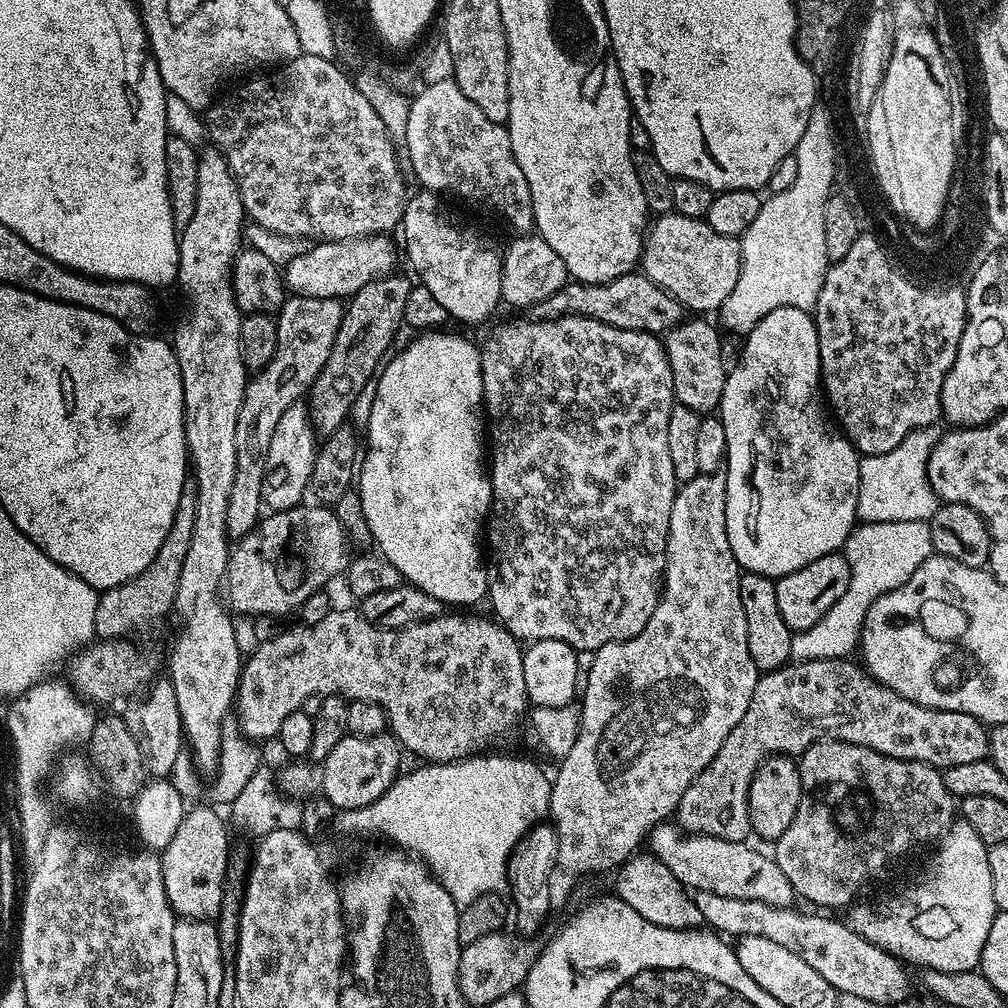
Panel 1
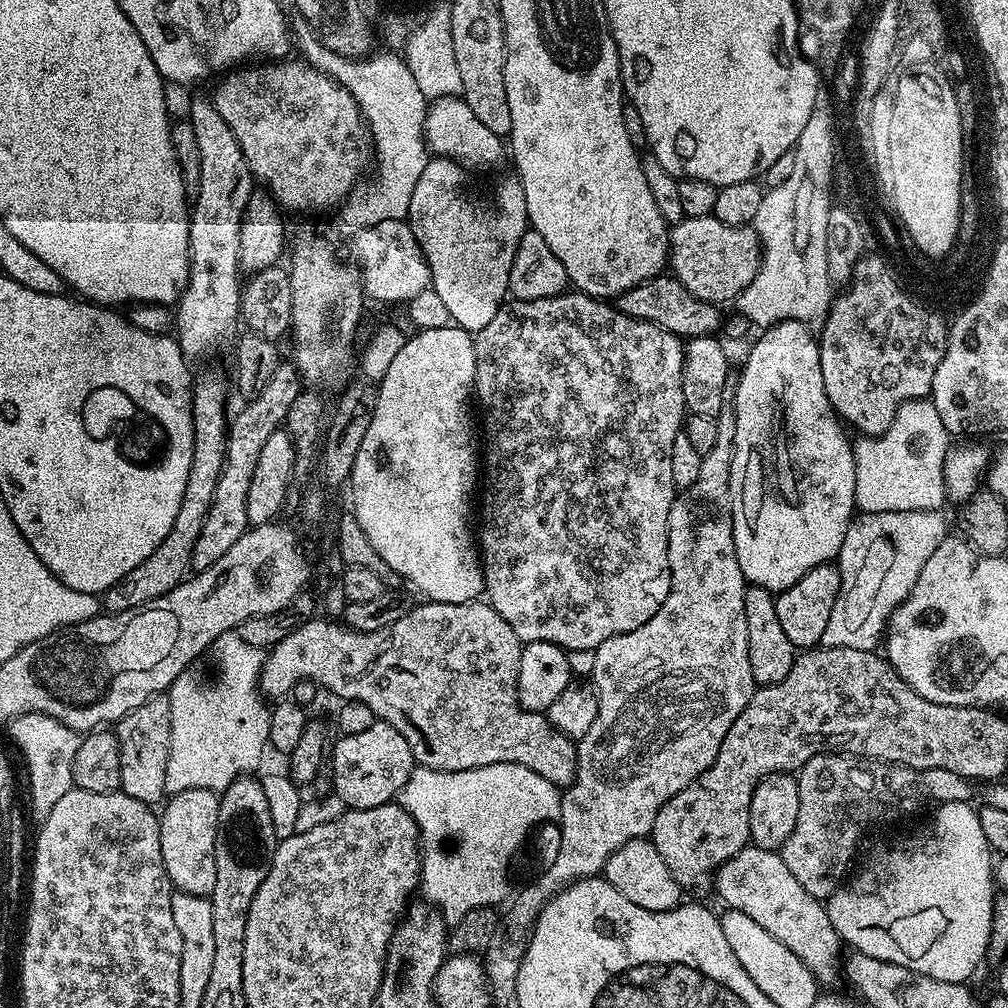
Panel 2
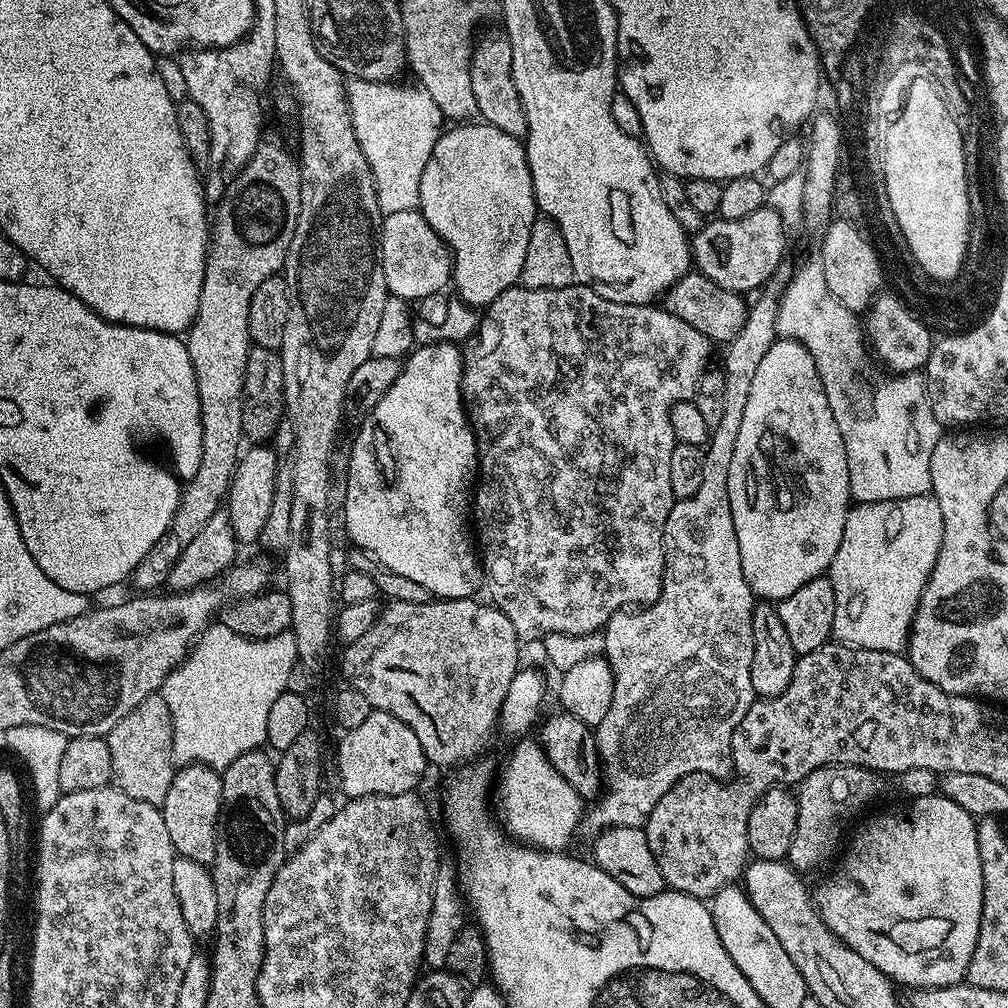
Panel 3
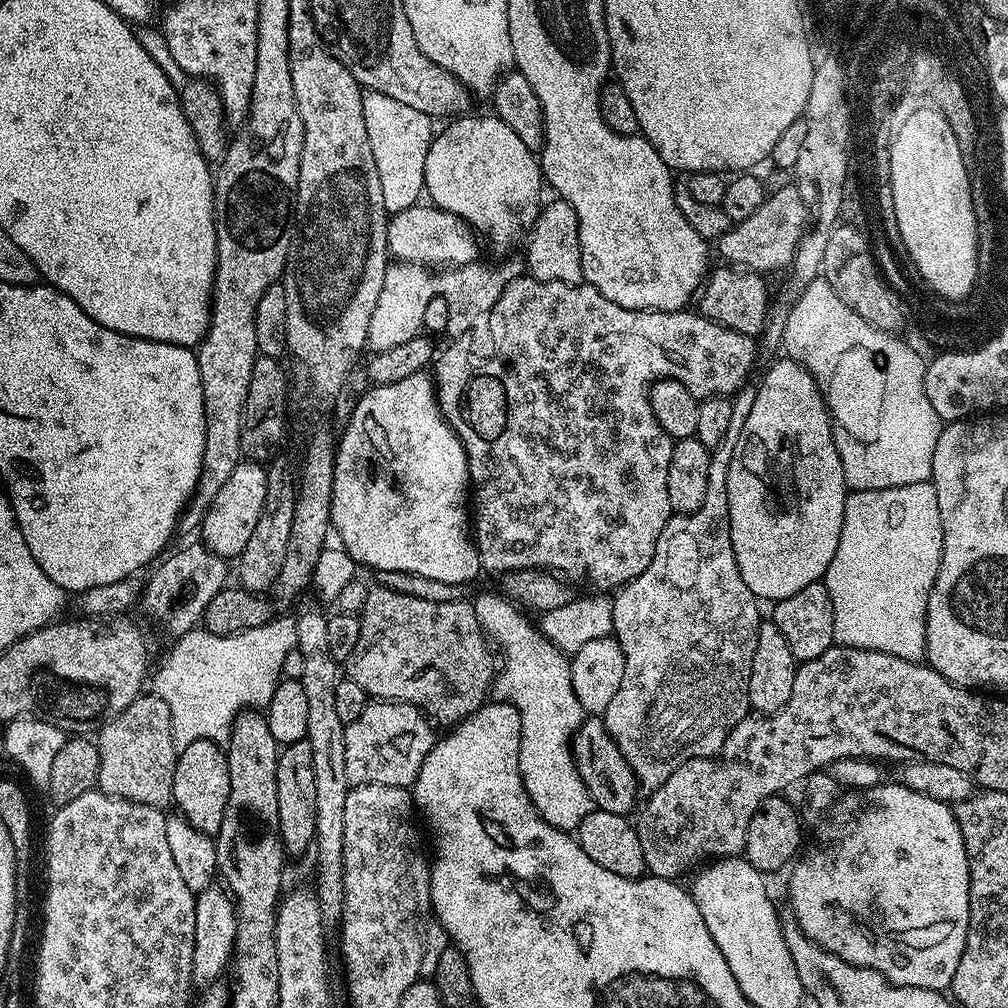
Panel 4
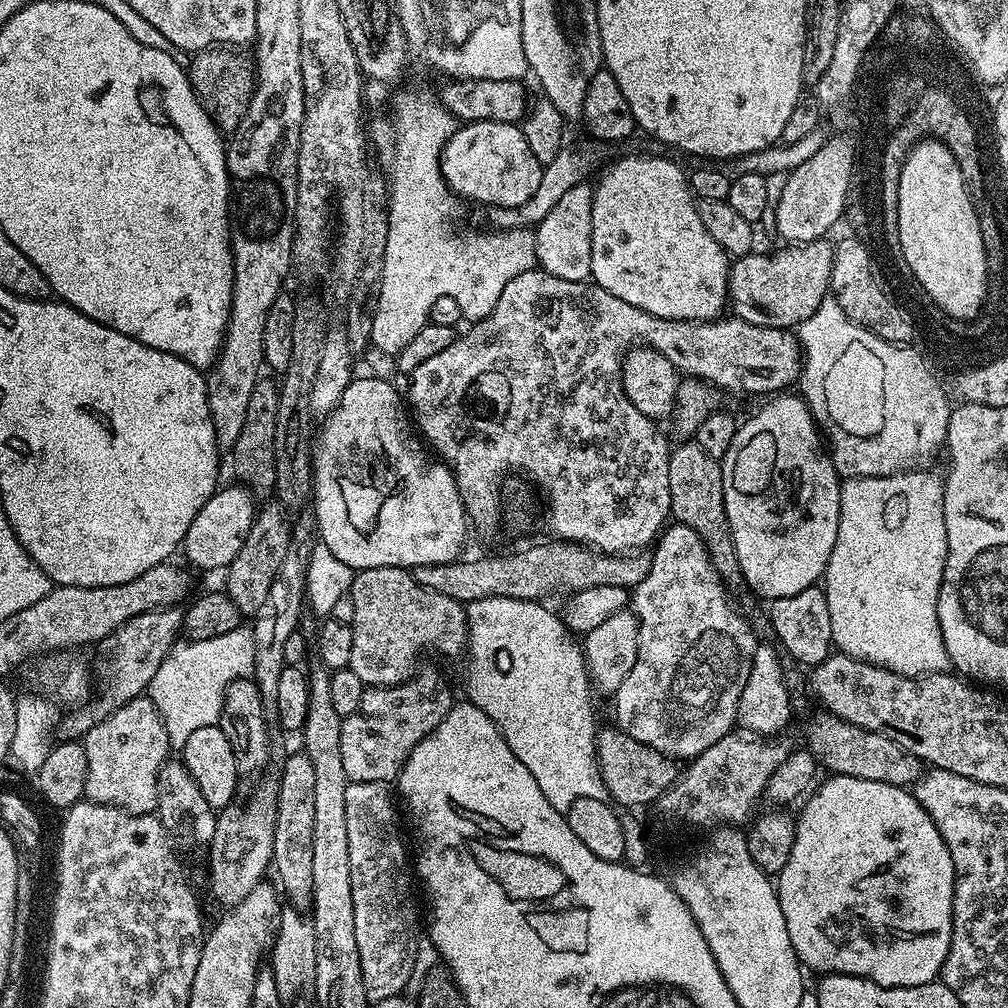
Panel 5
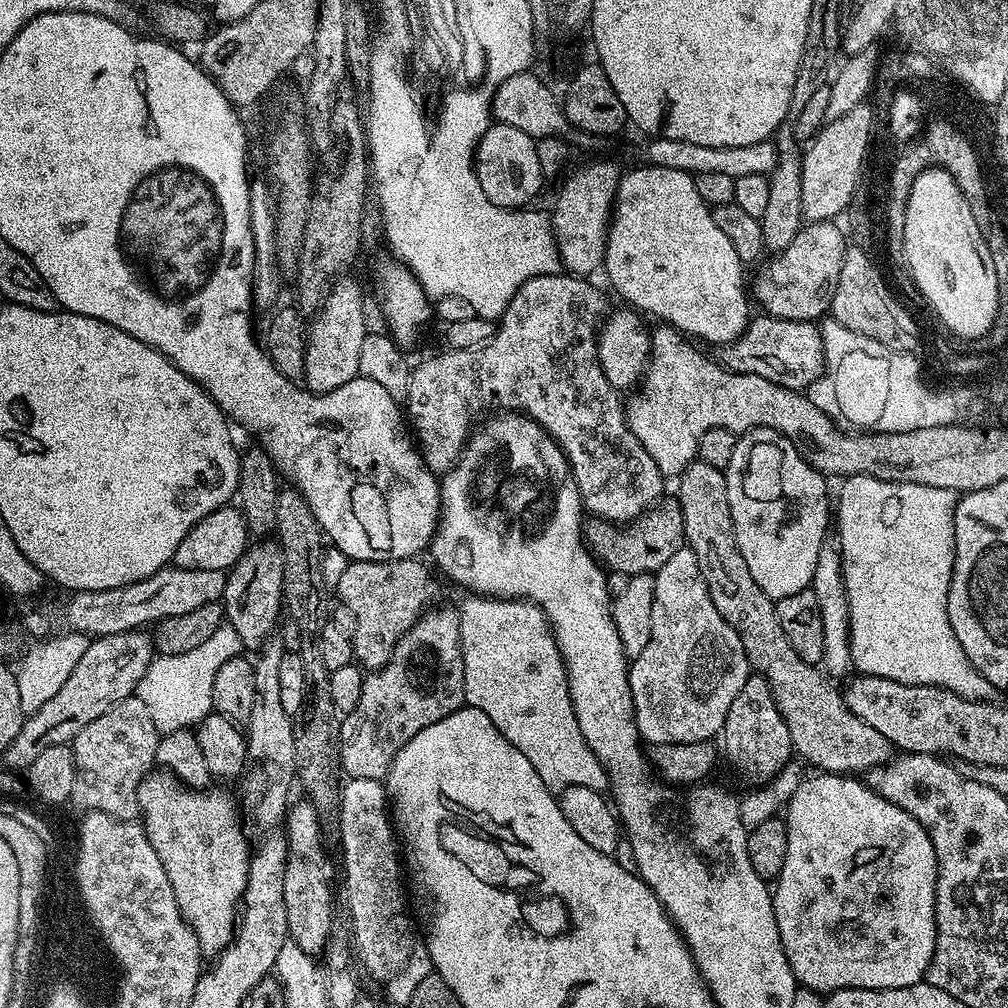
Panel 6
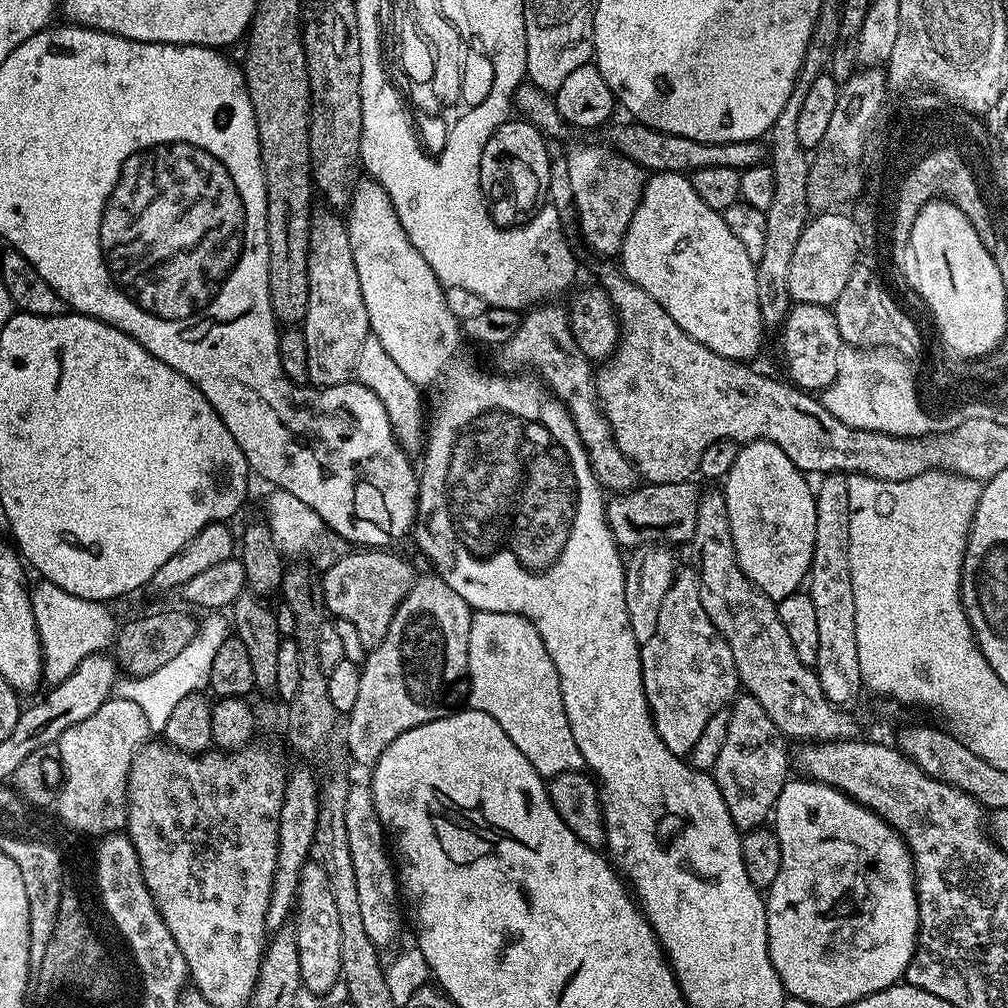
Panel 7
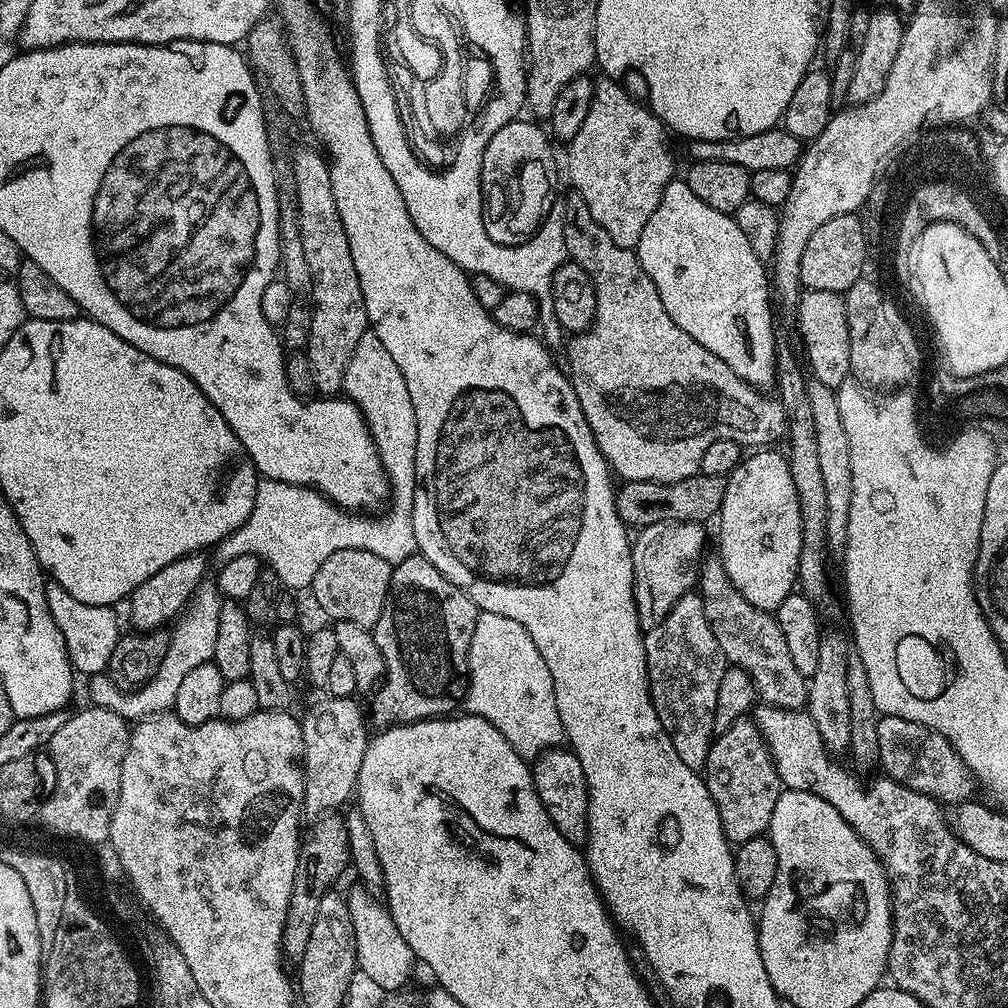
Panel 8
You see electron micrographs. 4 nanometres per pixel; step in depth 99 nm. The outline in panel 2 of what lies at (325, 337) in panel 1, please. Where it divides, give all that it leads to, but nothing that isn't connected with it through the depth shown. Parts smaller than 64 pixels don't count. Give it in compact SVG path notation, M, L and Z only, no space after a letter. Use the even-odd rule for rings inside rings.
M281 362L262 392L247 401L237 416L235 413L231 417L222 474L218 478L218 486L214 486L214 502L210 502L210 514L206 514L206 522L202 522L202 534L198 534L198 542L194 542L193 569L214 566L214 562L218 562L218 558L222 558L222 554L226 554L226 550L230 550L230 546L234 546L234 542L238 542L238 538L248 531L250 525L246 514L246 496L250 494L250 482L254 479L258 458L270 434L281 431L287 411L301 391L302 381L295 363Z

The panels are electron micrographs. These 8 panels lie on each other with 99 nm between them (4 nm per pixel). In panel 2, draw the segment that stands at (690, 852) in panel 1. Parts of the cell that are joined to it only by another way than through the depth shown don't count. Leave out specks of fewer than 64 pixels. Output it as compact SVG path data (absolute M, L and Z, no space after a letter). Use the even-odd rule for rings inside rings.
M755 846L742 849L716 871L714 892L728 903L731 911L754 918L766 934L778 938L778 942L782 942L803 967L812 971L817 985L841 983L842 941L830 922L827 907L806 894L798 878L794 878L786 862L782 862L779 851L771 852Z

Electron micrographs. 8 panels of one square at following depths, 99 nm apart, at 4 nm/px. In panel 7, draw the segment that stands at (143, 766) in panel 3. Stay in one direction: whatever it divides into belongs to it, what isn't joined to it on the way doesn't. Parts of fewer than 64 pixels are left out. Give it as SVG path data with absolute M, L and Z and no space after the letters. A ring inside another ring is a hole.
M113 695L86 722L77 722L70 726L66 734L62 734L58 741L58 748L64 753L68 770L68 786L65 788L61 808L67 820L76 827L87 829L91 838L103 838L109 834L116 834L128 822L128 775L133 758L141 747L150 740L150 729L146 722L146 714L142 714L135 702L126 702L126 698Z

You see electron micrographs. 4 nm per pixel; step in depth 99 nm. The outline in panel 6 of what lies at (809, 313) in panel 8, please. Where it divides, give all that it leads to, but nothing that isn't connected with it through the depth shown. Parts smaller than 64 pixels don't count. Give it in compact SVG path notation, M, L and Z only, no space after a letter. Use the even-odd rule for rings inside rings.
M767 314L753 315L746 330L731 344L723 345L718 359L738 374L758 374L766 382L797 390L811 389L824 372L824 347L819 327L811 320L783 320Z

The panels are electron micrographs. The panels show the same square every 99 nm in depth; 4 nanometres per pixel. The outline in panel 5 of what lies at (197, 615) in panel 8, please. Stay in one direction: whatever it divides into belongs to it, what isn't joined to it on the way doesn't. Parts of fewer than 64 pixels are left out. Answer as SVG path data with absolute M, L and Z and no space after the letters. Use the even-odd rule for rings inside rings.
M248 626L230 630L230 634L218 634L218 638L184 638L173 644L166 658L162 658L162 666L158 666L158 674L154 674L147 690L164 719L169 745L183 750L186 738L190 738L194 730L217 723L230 682L251 677L253 670L254 638Z

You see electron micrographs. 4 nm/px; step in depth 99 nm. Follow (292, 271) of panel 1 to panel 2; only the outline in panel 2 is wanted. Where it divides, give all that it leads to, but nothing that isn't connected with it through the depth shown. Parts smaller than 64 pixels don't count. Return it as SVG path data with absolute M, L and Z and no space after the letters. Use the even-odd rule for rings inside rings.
M405 219L384 220L367 228L354 237L350 247L360 269L365 295L371 299L406 304L421 290L431 287L429 264Z

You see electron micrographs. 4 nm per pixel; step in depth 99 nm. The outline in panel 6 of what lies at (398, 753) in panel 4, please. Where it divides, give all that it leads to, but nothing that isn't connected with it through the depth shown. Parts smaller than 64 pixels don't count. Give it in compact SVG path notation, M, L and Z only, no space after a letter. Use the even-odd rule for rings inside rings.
M436 607L421 612L416 624L402 634L386 666L365 675L358 706L339 721L340 768L345 777L383 781L398 750L418 730L434 726L464 704L460 614L455 607Z

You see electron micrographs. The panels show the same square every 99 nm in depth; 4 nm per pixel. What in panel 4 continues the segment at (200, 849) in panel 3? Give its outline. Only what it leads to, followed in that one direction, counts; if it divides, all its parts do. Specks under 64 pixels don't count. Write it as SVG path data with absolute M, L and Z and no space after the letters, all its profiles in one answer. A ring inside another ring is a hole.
M212 740L190 742L190 746L179 749L172 783L172 804L177 808L179 815L193 824L204 836L216 837L222 826L222 818L226 814L226 802L230 798L230 766L225 749Z

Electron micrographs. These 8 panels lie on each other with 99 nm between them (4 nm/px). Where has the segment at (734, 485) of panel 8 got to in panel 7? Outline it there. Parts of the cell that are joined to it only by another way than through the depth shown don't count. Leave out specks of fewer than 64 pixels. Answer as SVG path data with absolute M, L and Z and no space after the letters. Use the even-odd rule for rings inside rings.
M754 440L741 447L730 474L722 481L726 510L730 518L730 534L734 550L746 578L758 586L771 600L785 600L805 583L814 554L814 522L816 521L816 493L808 485L809 477L798 471L794 462L774 442Z

